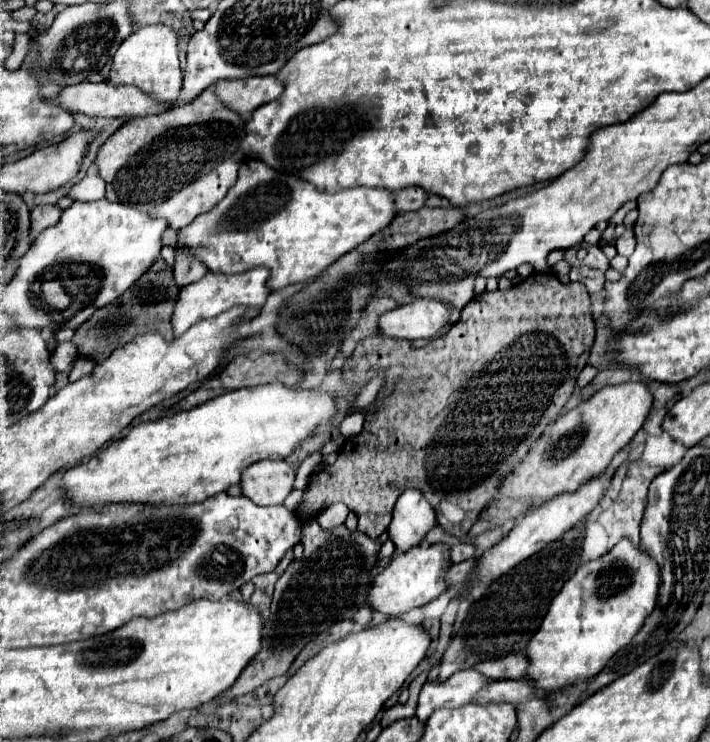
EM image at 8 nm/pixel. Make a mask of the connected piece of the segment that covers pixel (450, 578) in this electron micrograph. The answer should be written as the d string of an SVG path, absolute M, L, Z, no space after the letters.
M467 559L463 563L451 565L449 571L447 571L447 585L453 587L453 585L459 585L459 583L465 583L469 579L473 567L475 567L475 559Z

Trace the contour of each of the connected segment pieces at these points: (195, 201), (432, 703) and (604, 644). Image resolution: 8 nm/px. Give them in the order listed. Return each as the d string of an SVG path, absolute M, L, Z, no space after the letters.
M237 157L225 159L213 171L209 171L203 177L199 177L195 183L187 185L185 189L181 189L179 193L175 193L173 197L169 197L161 205L157 205L157 209L153 211L153 217L165 219L167 221L167 227L171 227L171 229L183 229L183 227L187 227L199 213L209 211L211 207L215 207L219 203L219 199L225 197L225 193L229 191L231 183L237 181L237 169L239 169L239 159Z
M467 669L467 671L457 671L451 675L451 679L439 681L431 679L423 685L419 693L419 703L417 703L417 717L421 721L427 721L429 715L439 709L439 707L463 707L471 703L471 699L489 685L491 681L485 679L479 671Z
M629 539L619 541L607 555L583 563L577 573L563 585L559 595L551 601L539 631L531 637L531 643L525 649L529 667L523 679L533 681L533 685L545 693L575 685L579 679L593 679L607 665L607 661L633 639L645 617L649 617L655 609L659 579L657 563L645 551L633 547Z

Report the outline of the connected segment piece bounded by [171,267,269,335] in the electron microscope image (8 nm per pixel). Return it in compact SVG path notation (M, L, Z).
M255 267L255 269L239 273L239 275L215 275L215 273L207 273L201 281L183 287L179 291L179 299L177 299L173 317L171 317L173 335L183 335L183 331L187 331L197 321L207 319L207 317L217 317L219 313L231 309L233 305L243 305L243 307L247 307L251 311L251 313L245 313L243 319L257 317L259 311L261 311L261 307L265 305L267 295L269 295L269 289L265 287L267 279L269 279L269 269Z

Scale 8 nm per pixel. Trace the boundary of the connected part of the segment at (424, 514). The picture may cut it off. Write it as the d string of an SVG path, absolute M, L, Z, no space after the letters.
M407 489L393 507L393 519L387 529L397 553L405 553L419 545L427 531L437 523L435 511L419 489Z

